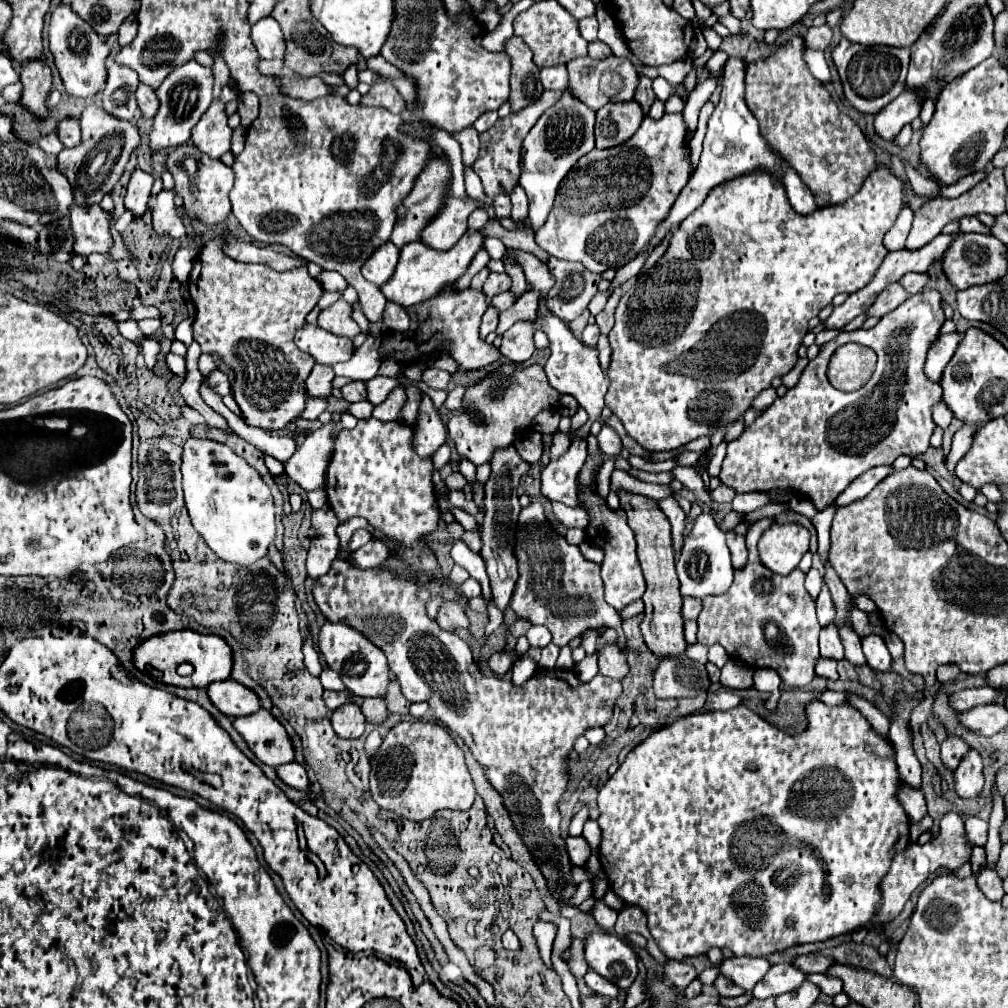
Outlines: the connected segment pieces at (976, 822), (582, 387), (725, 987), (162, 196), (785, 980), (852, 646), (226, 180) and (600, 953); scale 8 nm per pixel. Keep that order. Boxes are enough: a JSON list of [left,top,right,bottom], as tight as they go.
[[965,818,988,846],[535,304,609,426],[713,976,745,998],[151,192,185,240],[753,964,807,1000],[839,626,867,666],[165,146,233,228],[585,934,639,990]]

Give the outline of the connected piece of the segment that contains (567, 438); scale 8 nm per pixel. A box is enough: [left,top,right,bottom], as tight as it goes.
[549,430,573,460]

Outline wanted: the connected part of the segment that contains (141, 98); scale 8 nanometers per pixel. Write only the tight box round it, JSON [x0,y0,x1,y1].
[137,84,159,120]

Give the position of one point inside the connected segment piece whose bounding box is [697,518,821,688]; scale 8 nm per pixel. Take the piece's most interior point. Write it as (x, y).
(768, 621)

